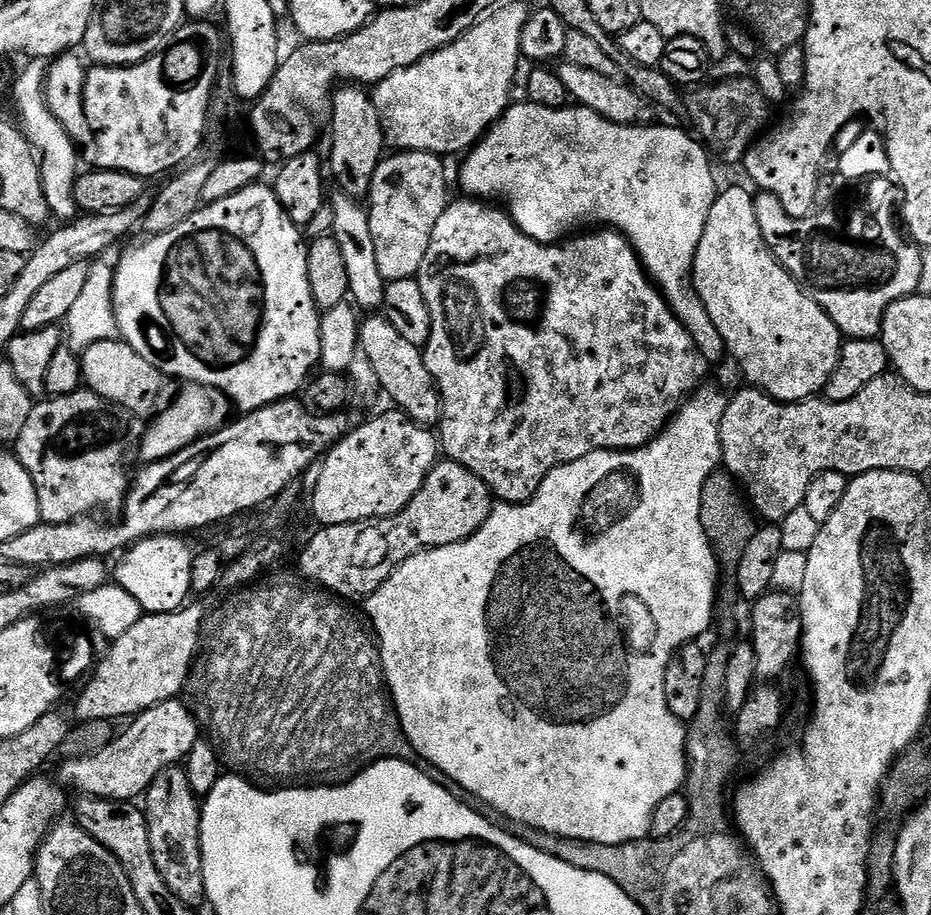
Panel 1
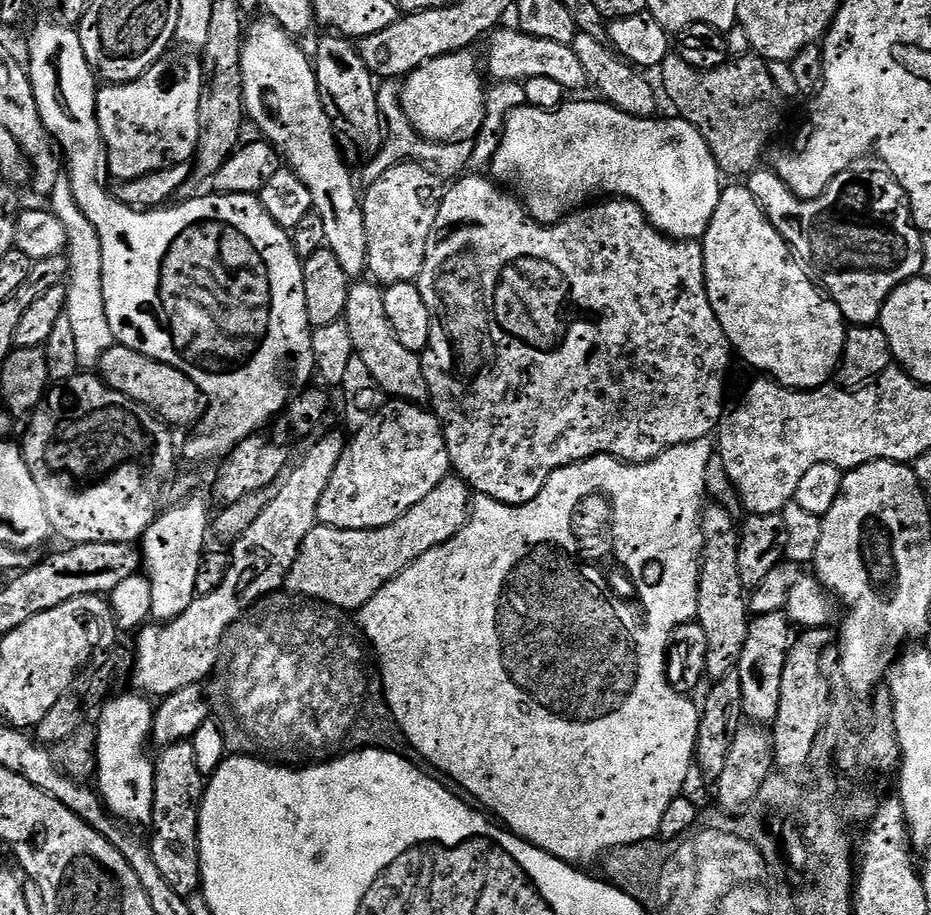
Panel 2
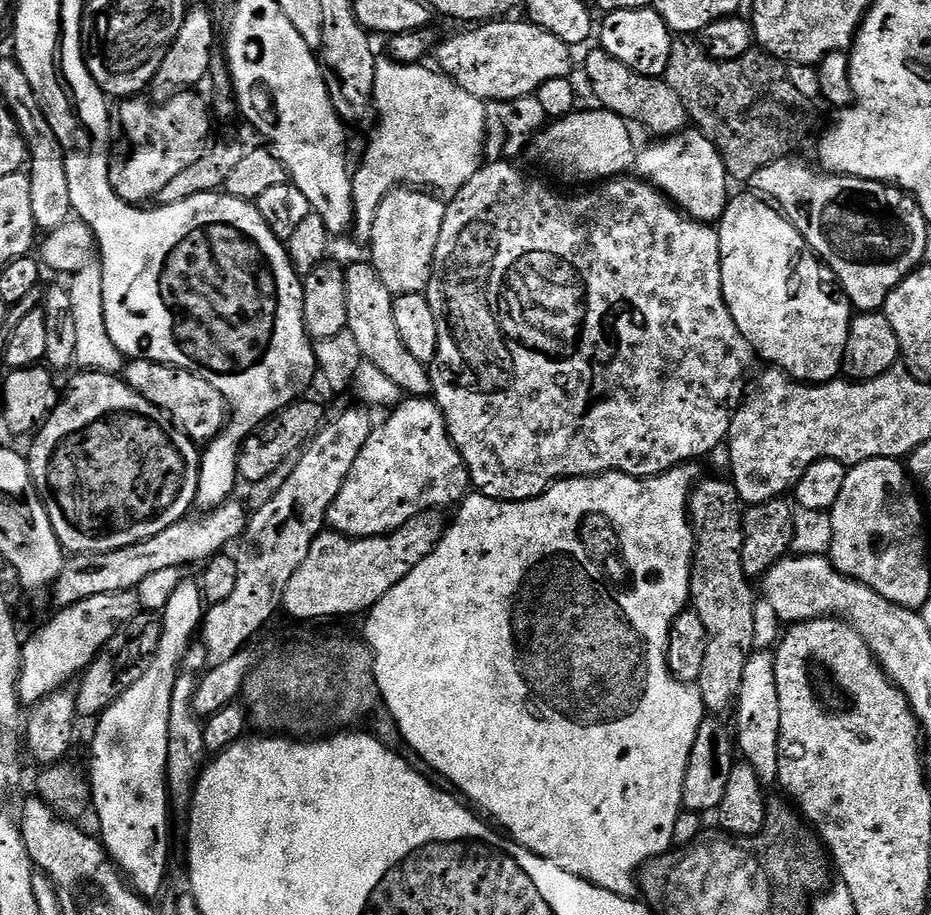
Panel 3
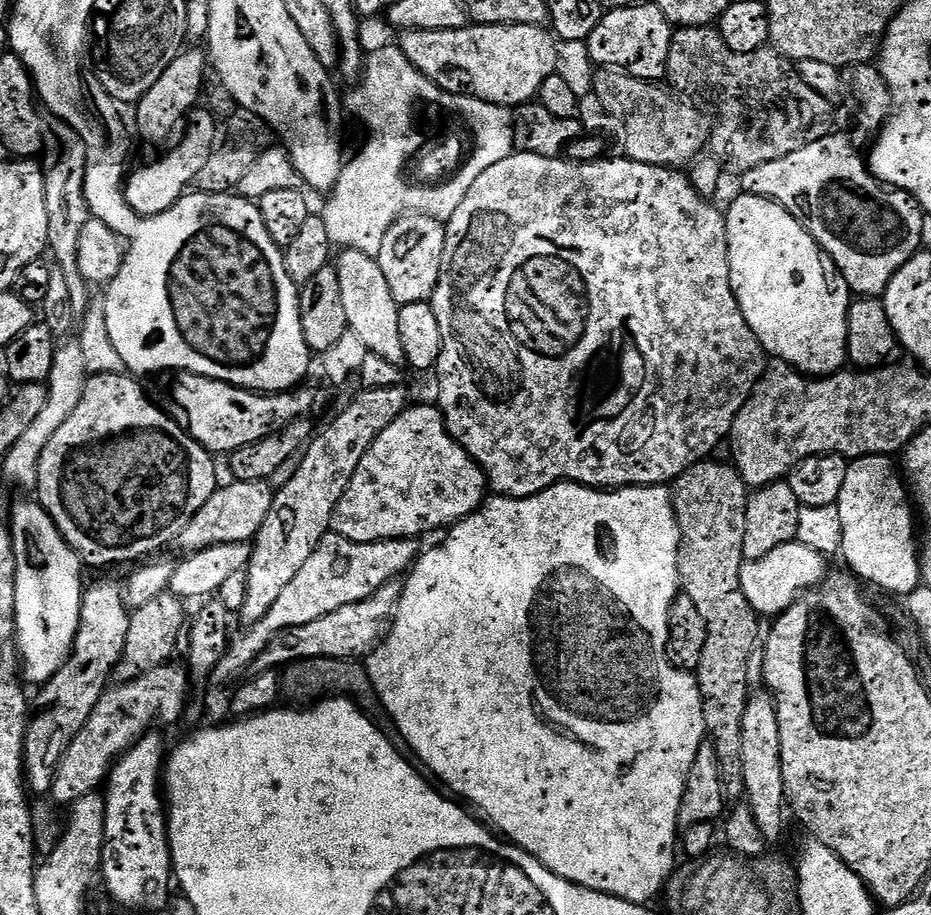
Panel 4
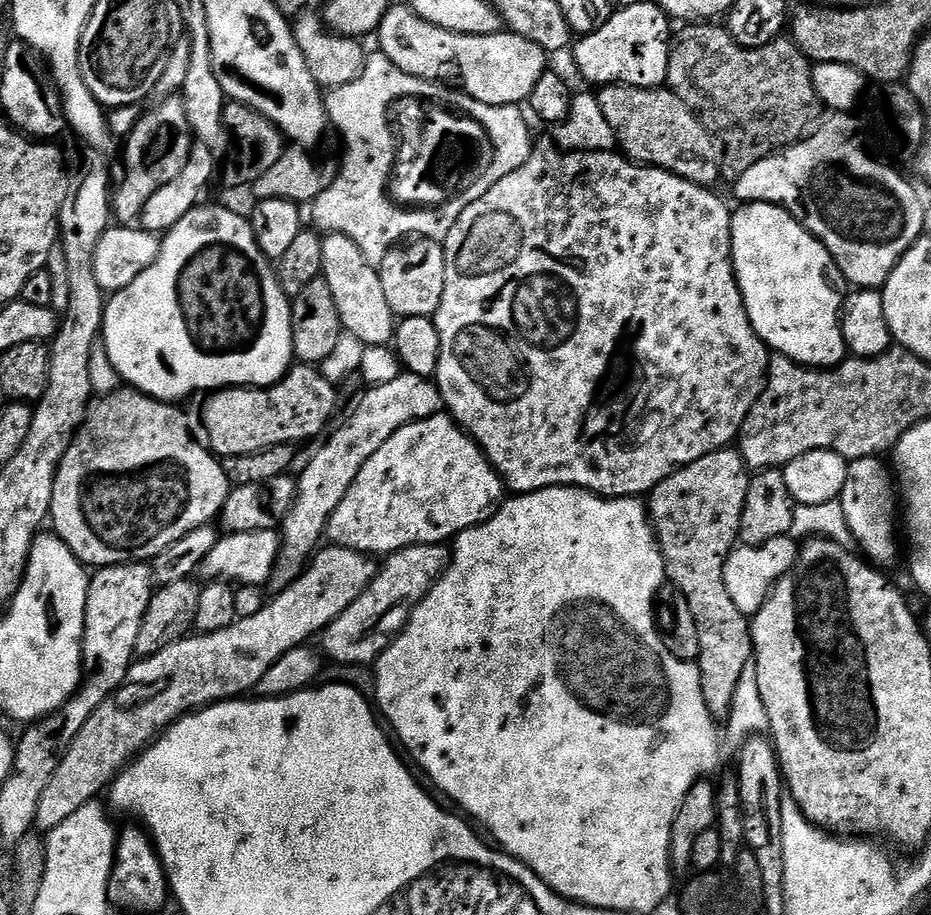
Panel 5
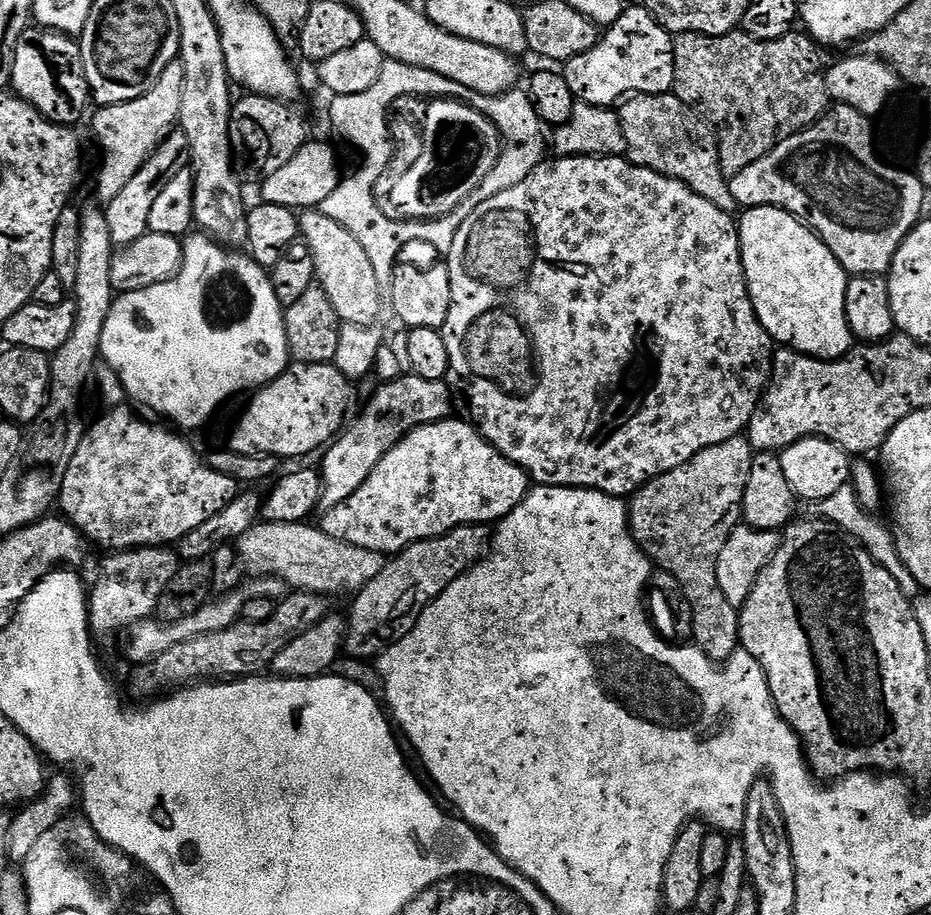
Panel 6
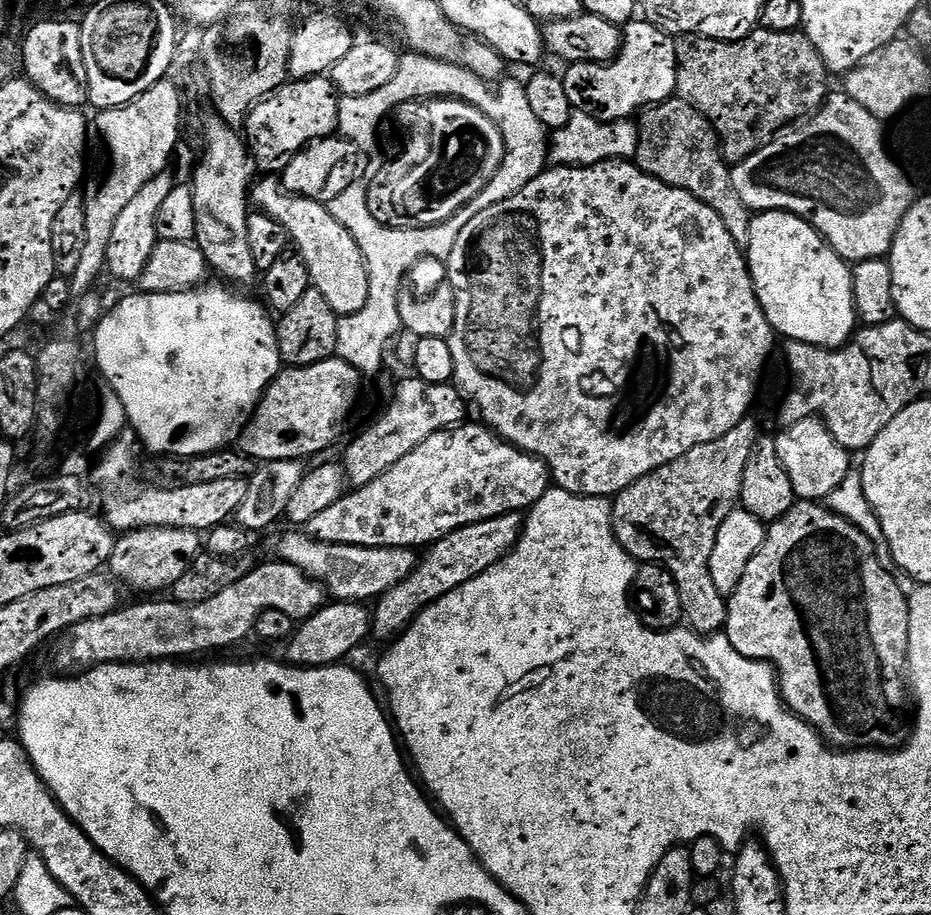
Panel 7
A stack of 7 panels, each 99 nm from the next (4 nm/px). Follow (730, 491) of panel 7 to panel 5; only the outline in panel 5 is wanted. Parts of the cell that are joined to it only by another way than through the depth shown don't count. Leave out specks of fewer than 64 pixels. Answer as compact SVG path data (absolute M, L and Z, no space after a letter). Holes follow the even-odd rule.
M732 446L719 448L717 452L690 462L670 474L670 478L658 482L646 500L648 519L652 522L652 531L664 555L664 575L678 590L682 590L682 594L686 594L690 614L694 614L694 626L698 626L702 698L706 698L710 714L717 718L727 718L732 712L742 670L749 668L754 660L752 625L749 617L734 606L724 577L728 555L738 544L737 537L728 536L728 531L731 528L733 531L742 522L740 504L728 504L723 488L723 484L735 478L735 467L745 467L742 454ZM723 460L732 460L733 465L720 464ZM707 464L712 464L708 472L704 469ZM723 540L724 545L716 548Z

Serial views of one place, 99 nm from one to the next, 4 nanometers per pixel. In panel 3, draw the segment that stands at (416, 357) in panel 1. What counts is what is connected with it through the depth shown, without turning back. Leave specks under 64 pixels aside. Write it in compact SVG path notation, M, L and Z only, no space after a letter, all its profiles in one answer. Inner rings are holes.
M371 263L347 265L346 310L348 311L347 331L354 334L358 350L365 361L373 364L390 383L393 389L401 388L404 394L412 398L424 398L432 391L432 380L428 377L428 368L420 363L398 338L398 326L394 326L394 299L392 292L386 290L382 278L378 278Z

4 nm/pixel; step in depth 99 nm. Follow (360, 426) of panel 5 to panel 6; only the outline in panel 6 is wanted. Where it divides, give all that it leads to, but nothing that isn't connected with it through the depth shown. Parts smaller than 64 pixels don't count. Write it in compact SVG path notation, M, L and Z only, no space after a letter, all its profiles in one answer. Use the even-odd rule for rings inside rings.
M403 374L396 380L381 383L379 387L372 401L365 406L364 413L357 418L356 425L337 435L323 453L324 465L318 468L324 481L320 495L321 509L327 510L346 502L346 498L350 498L350 494L354 494L354 490L370 478L370 470L382 462L382 458L407 432L418 426L447 420L453 415L454 392L444 380L427 380L414 374Z

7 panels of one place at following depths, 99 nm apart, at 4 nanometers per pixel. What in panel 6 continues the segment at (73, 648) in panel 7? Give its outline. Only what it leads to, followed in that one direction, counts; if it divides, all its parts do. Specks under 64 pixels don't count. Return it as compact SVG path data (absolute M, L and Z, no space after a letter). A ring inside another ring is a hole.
M261 576L249 579L247 583L237 588L235 592L213 599L198 610L194 610L194 614L190 614L181 620L170 620L167 622L159 618L139 620L126 633L128 641L124 644L124 656L129 660L129 665L132 666L150 664L154 658L158 658L158 654L166 654L166 650L170 650L170 646L178 646L178 642L190 642L190 638L198 638L202 634L214 634L220 630L226 630L232 624L237 623L243 617L244 607L250 598L270 598L279 602L289 595L289 592L290 589L283 580L273 576Z

